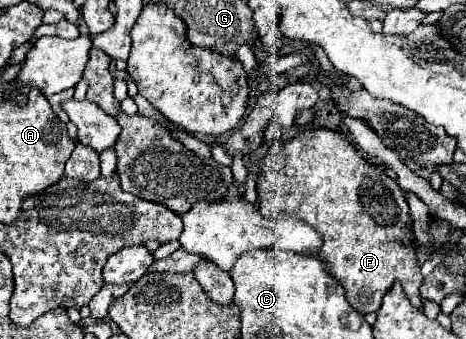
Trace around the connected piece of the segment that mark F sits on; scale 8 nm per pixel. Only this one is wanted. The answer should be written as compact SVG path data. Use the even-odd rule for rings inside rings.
M313 130L299 134L289 142L275 141L261 160L257 194L259 211L263 216L277 218L279 214L287 214L307 222L321 234L323 246L319 248L319 256L329 264L329 272L343 284L347 302L361 314L377 312L383 294L389 292L395 280L401 282L409 302L417 306L417 310L423 310L419 296L419 284L423 276L421 264L417 262L417 248L409 230L411 214L405 192L393 178L385 176L383 166L363 158L337 132Z

